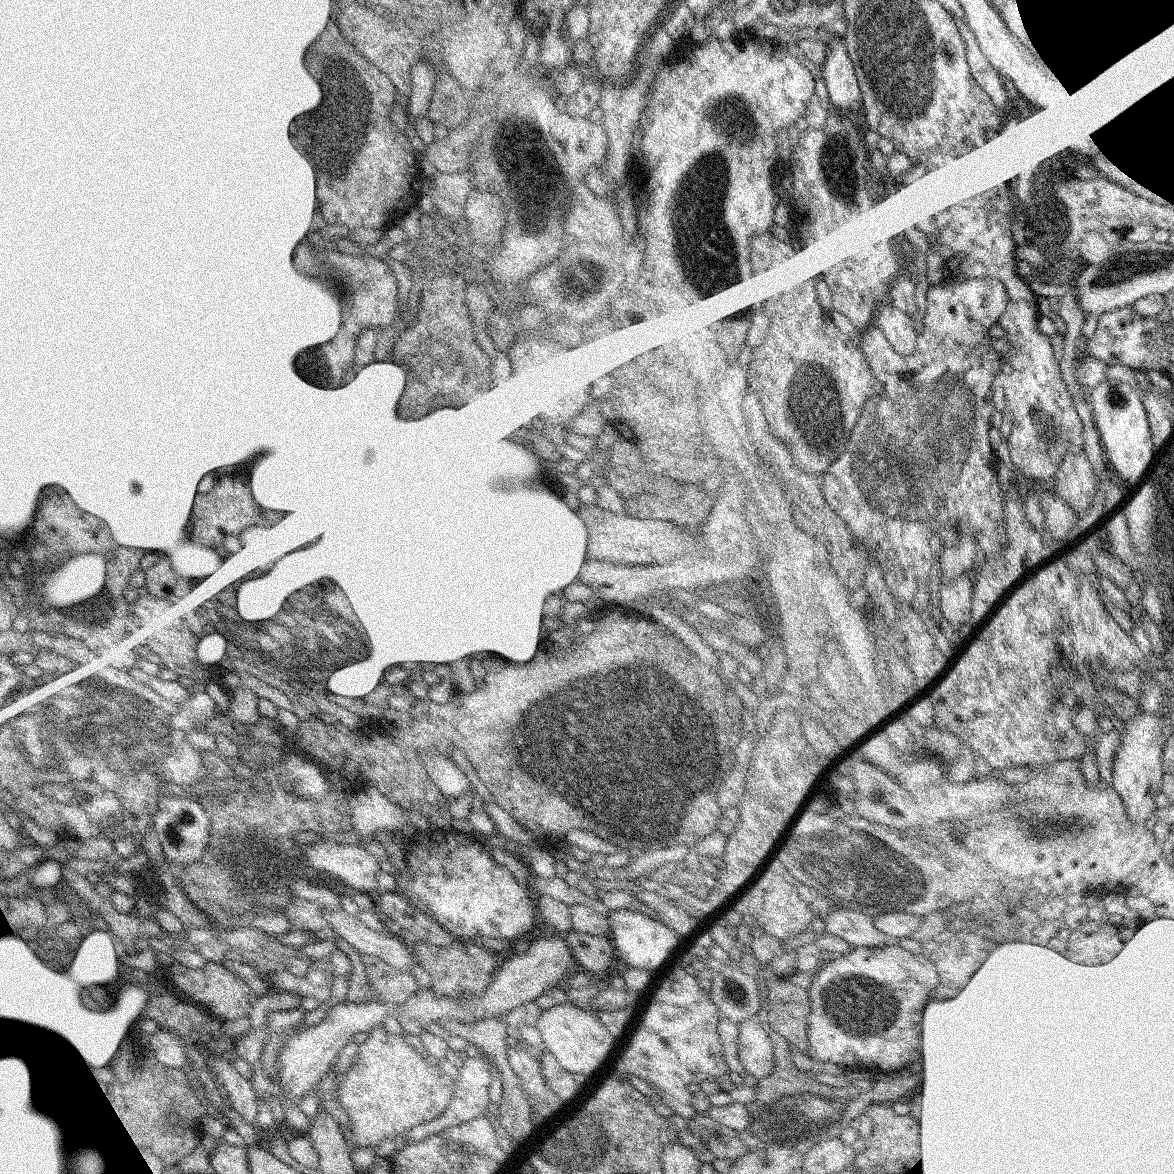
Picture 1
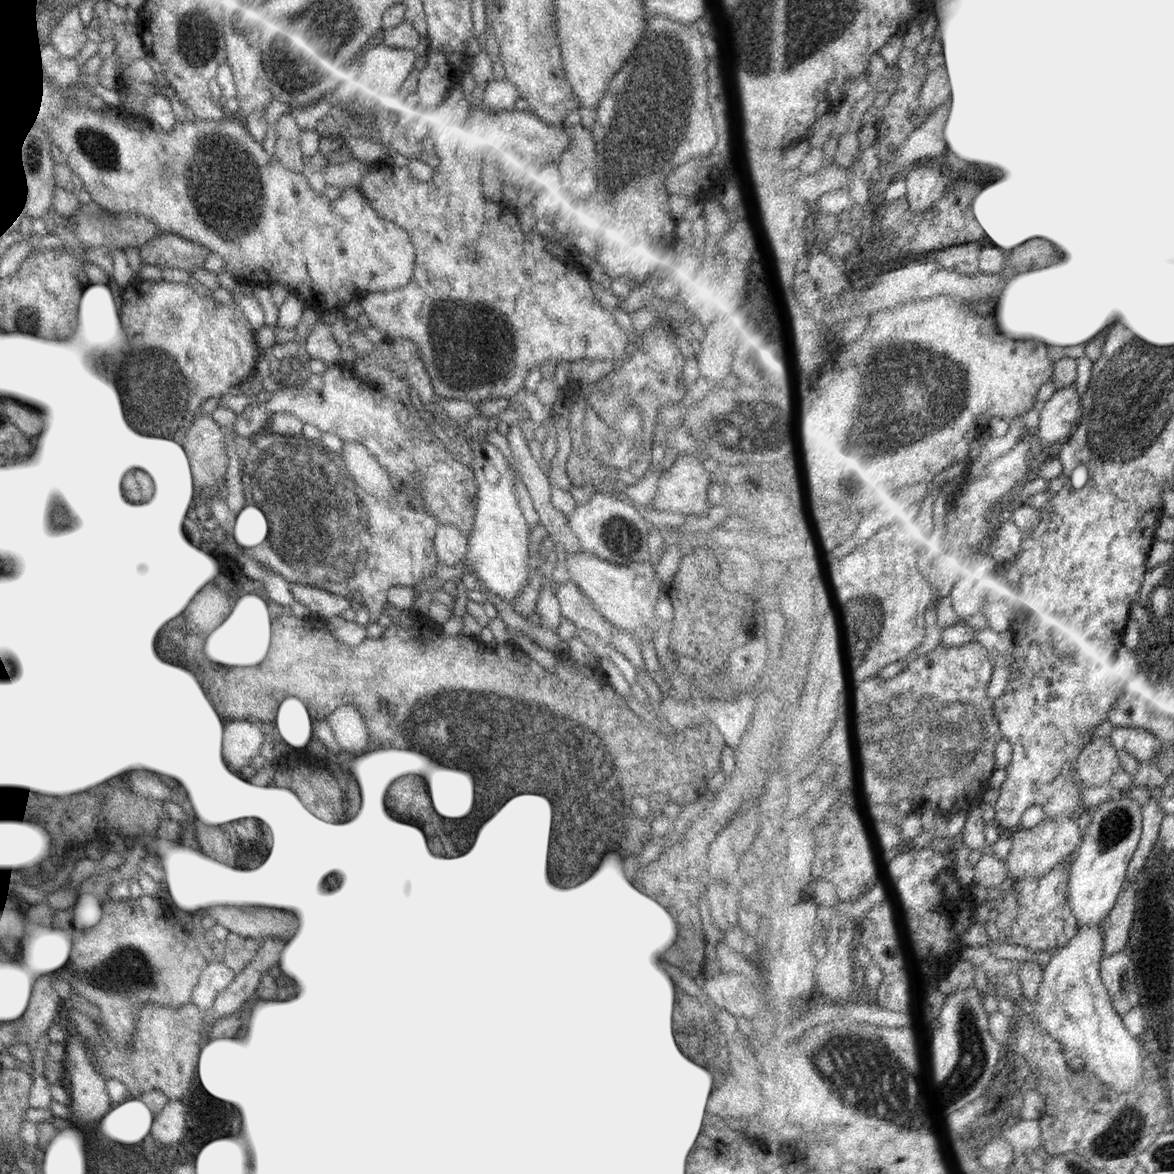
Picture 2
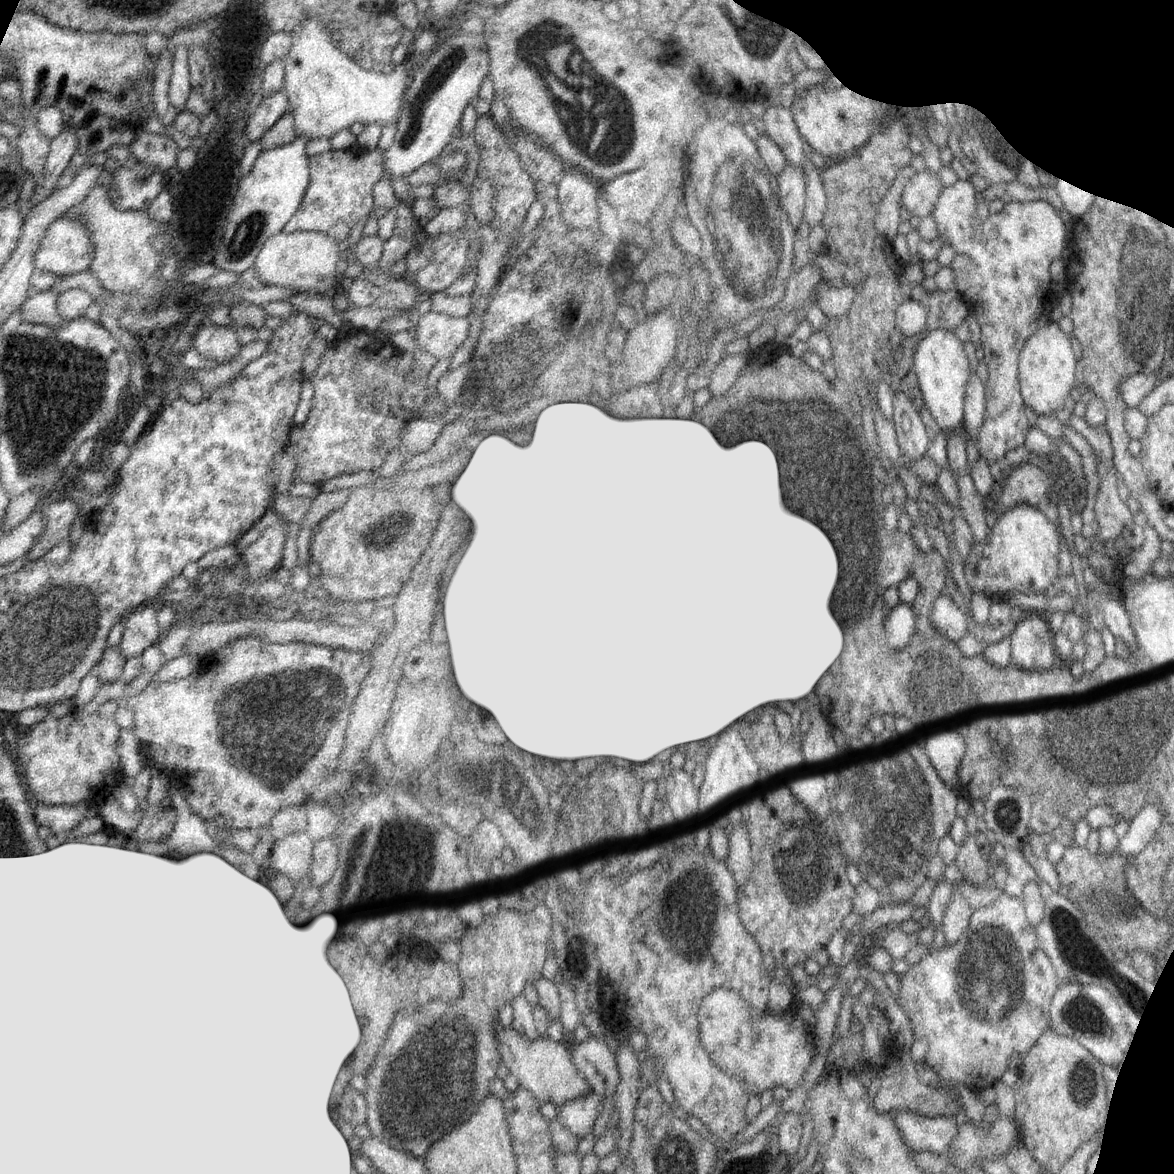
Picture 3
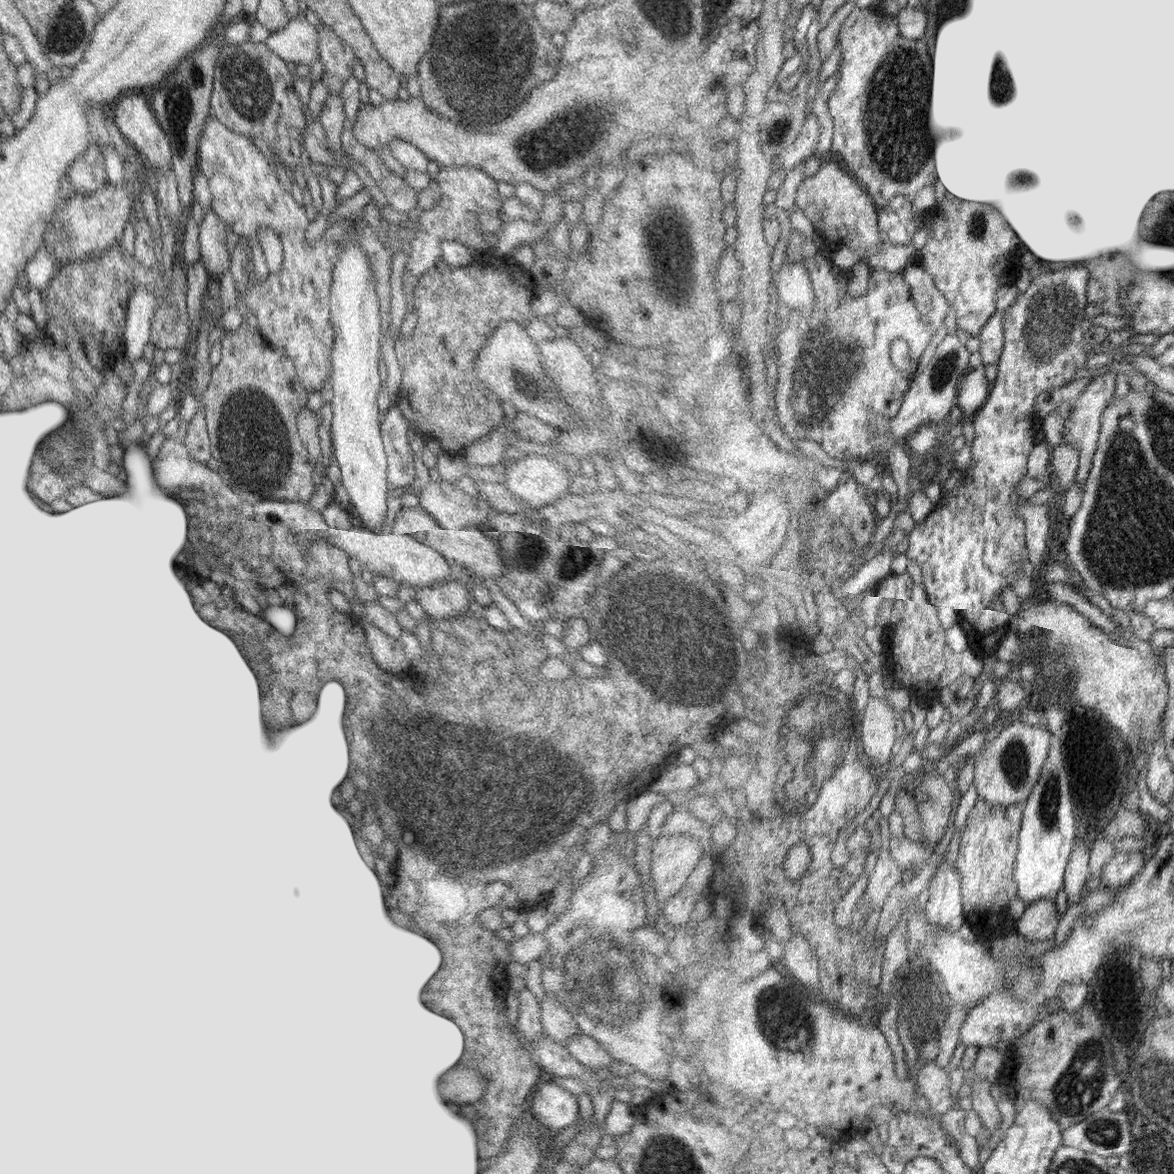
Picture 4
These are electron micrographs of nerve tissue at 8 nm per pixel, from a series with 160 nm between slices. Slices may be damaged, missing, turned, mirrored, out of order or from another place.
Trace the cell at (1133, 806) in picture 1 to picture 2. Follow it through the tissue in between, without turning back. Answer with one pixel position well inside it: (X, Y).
(958, 1067)

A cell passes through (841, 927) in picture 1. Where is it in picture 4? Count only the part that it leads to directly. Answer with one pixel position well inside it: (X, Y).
(558, 1025)

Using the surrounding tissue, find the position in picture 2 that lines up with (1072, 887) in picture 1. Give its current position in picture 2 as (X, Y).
(859, 1153)

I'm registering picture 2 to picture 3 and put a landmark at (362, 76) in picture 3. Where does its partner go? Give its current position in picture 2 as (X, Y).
(1040, 1032)

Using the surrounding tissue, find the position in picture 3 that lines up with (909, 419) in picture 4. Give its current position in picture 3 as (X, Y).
(222, 629)

